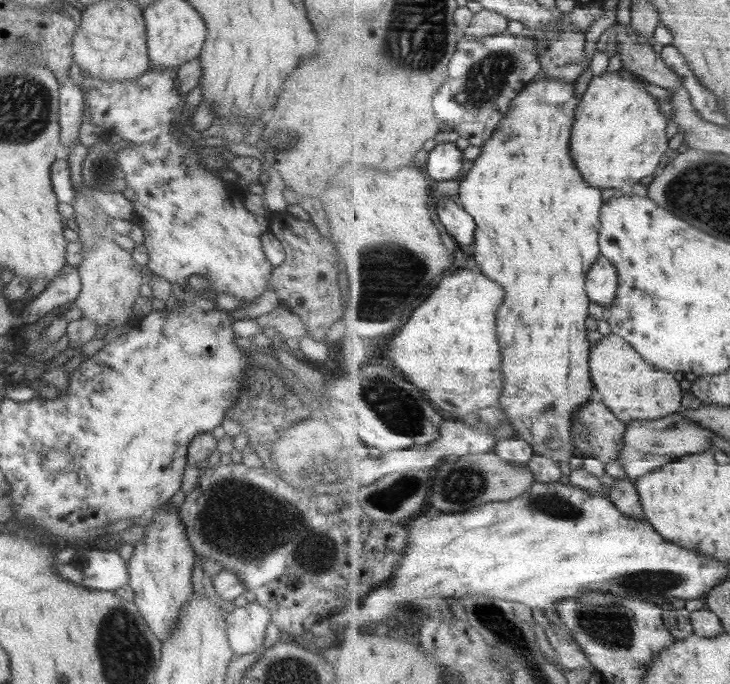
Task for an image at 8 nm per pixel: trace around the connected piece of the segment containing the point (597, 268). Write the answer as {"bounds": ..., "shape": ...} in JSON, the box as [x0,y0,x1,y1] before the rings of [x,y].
{"bounds":[587,255,621,310],"shape":[[[602,255],[590,271],[587,288],[591,300],[607,310],[614,306],[621,289],[621,278],[618,267],[607,256]]]}

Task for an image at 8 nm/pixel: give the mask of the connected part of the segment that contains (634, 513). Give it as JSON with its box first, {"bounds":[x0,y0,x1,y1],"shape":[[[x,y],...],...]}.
{"bounds":[610,476,647,520],"shape":[[[628,476],[624,479],[618,479],[616,484],[610,488],[611,498],[618,505],[618,509],[624,511],[626,515],[630,515],[634,519],[647,520],[641,494],[635,481]]]}

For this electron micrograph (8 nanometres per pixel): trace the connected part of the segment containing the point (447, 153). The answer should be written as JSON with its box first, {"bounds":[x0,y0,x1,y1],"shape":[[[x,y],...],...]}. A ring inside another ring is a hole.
{"bounds":[423,143,464,182],"shape":[[[442,143],[429,152],[429,159],[423,165],[436,182],[456,180],[464,172],[464,152],[456,143]]]}

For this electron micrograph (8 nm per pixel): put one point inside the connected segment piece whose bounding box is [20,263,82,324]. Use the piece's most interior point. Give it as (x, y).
(65, 287)

